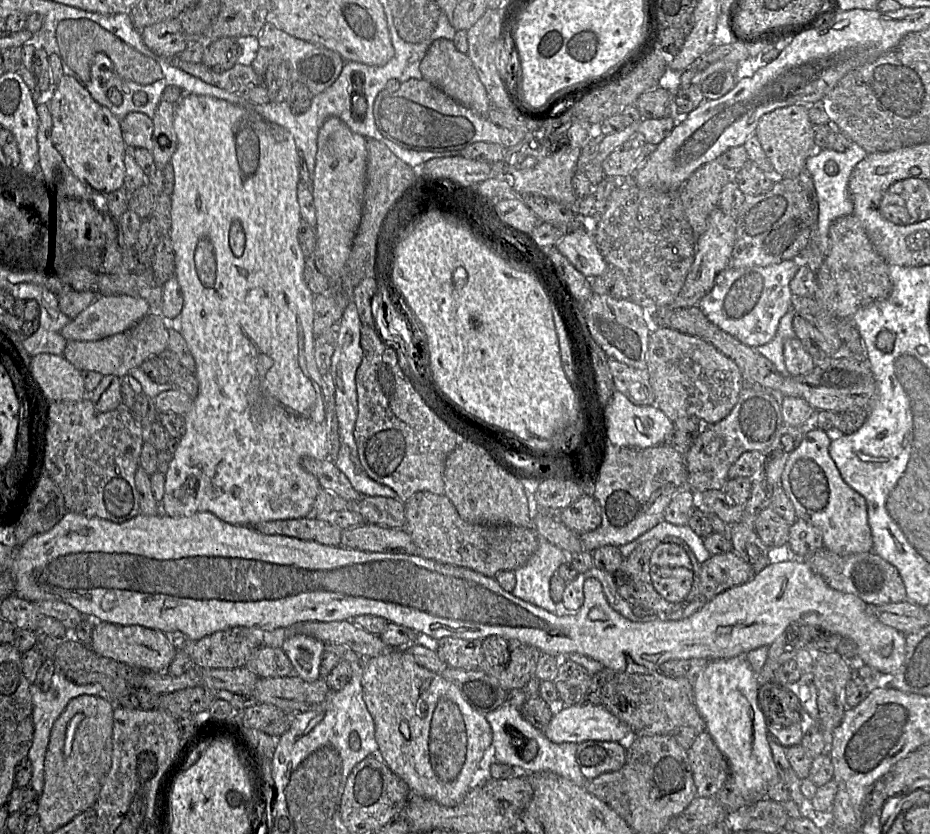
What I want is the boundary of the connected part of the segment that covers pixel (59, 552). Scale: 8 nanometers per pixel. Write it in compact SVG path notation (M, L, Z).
M67 512L63 518L49 531L29 538L24 544L15 549L15 555L10 569L14 579L14 594L20 598L37 602L41 600L55 600L67 603L77 609L83 616L94 616L99 621L113 623L121 626L139 625L154 630L160 630L177 637L178 646L181 637L189 640L199 640L212 633L231 629L234 627L259 628L273 630L281 627L289 627L297 622L304 621L343 621L352 620L359 615L375 615L383 617L388 622L408 627L422 637L425 642L433 643L443 637L461 639L480 639L489 636L499 636L504 639L516 639L525 644L534 646L541 653L567 658L570 653L578 653L590 657L602 664L603 667L622 673L632 668L657 669L662 663L673 659L702 658L706 660L727 659L740 655L761 646L769 647L776 638L791 624L808 624L822 630L833 632L852 640L858 650L859 657L880 674L894 674L902 666L905 659L906 635L902 632L881 623L867 610L867 604L855 595L843 593L831 588L826 581L812 571L804 560L790 559L782 562L770 562L754 577L739 586L732 587L715 596L705 603L698 611L687 618L680 620L657 619L648 622L633 622L620 615L608 604L597 579L588 578L584 582L584 601L577 612L566 615L556 615L538 606L525 602L505 591L494 579L475 572L469 568L439 563L418 554L400 554L390 552L364 552L343 546L328 546L311 540L301 540L284 535L266 535L257 531L252 526L232 525L220 520L210 512L197 512L189 517L172 518L167 515L148 516L138 514L134 518L123 522L114 523L110 520L88 517L74 512Z

